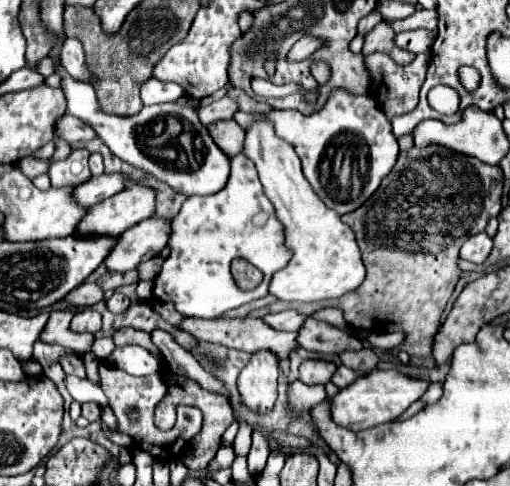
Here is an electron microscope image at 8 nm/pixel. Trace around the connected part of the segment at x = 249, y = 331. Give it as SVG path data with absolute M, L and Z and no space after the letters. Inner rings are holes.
M185 318L179 328L191 332L197 340L207 340L207 342L217 342L225 344L243 352L257 352L257 350L269 350L275 352L279 360L287 360L293 350L297 350L297 334L295 332L281 332L273 330L269 324L265 324L261 318L223 318L223 320L201 320L201 318Z

